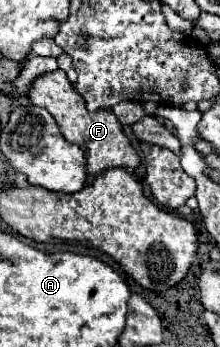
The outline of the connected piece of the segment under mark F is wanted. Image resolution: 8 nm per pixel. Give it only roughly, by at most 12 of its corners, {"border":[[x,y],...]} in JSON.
{"border":[[62,69],[44,73],[30,103],[82,145],[88,175],[136,169],[140,155],[110,109],[88,111]]}

